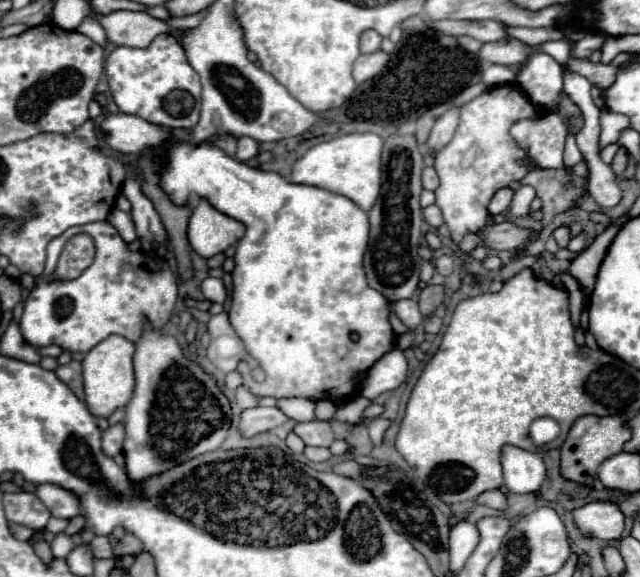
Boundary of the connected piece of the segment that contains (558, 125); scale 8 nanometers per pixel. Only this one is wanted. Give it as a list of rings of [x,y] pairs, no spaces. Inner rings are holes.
[[[563,95],[563,103],[559,107],[559,113],[547,113],[545,117],[535,117],[531,121],[517,121],[511,127],[511,135],[525,147],[529,149],[529,155],[533,159],[533,163],[541,165],[543,169],[565,169],[563,163],[563,145],[565,145],[565,137],[569,131],[579,131],[583,125],[581,119],[581,111],[577,109],[577,105],[573,105],[569,101],[567,95]],[[571,117],[571,125],[567,123],[567,119]]]

